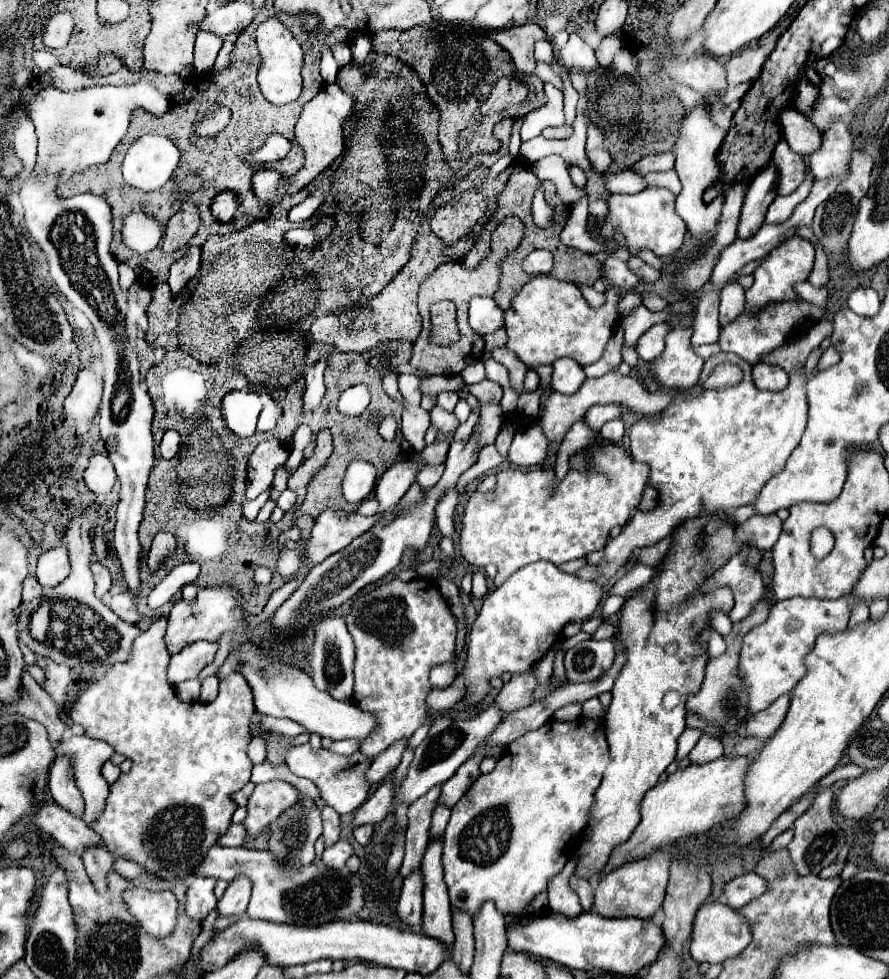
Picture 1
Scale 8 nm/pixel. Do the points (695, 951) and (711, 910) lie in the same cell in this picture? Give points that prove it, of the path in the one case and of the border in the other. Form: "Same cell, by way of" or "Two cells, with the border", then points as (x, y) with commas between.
Same cell, by way of (705, 931)

